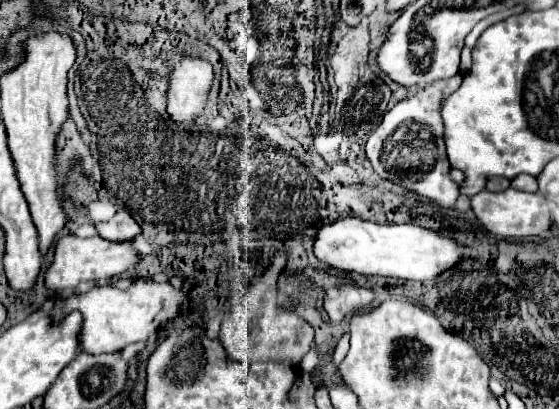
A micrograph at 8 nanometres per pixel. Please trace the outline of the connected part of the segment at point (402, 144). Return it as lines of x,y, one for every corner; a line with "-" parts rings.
461,74
447,80
437,80
435,84
417,92
413,98
397,102
383,116
381,124
367,140
367,158
381,178
393,180
405,186
407,190
423,194
443,208
451,208
455,204
459,196
459,184
453,182
449,176
451,164
447,160
443,142
441,102
449,94
453,94
459,88
459,84

